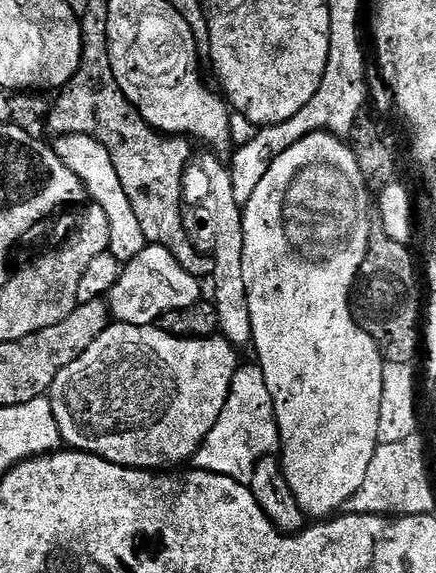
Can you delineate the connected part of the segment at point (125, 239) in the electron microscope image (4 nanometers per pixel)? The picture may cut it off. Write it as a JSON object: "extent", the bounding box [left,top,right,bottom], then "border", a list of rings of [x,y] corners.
{"extent":[53,135,147,264],"border":[[[67,135],[58,138],[53,152],[64,168],[69,170],[81,183],[84,192],[95,201],[93,202],[103,214],[106,215],[110,225],[110,247],[108,252],[121,264],[129,263],[137,257],[147,242],[144,239],[144,232],[137,222],[137,217],[133,214],[133,209],[128,201],[128,197],[121,187],[120,179],[116,176],[116,169],[113,167],[109,153],[105,151],[103,145],[95,143],[91,138],[81,138],[74,135]]]}

